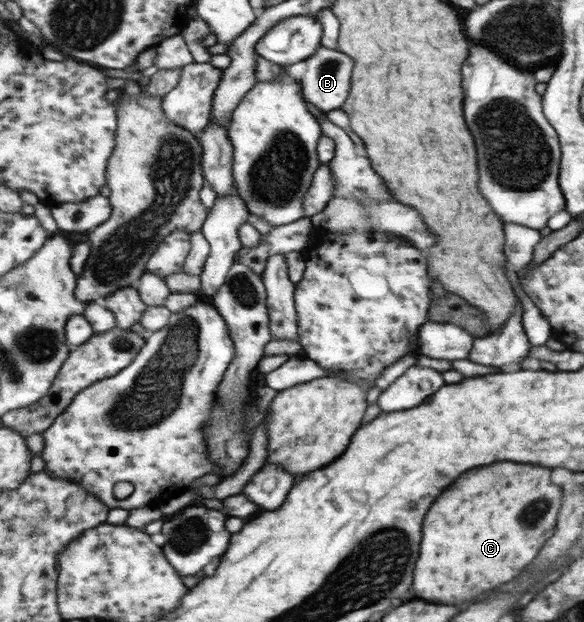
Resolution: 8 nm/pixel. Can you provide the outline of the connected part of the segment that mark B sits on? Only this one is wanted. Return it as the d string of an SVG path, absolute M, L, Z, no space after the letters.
M322 47L316 55L305 60L306 72L301 79L304 98L327 113L342 109L351 89L355 61L335 49Z

